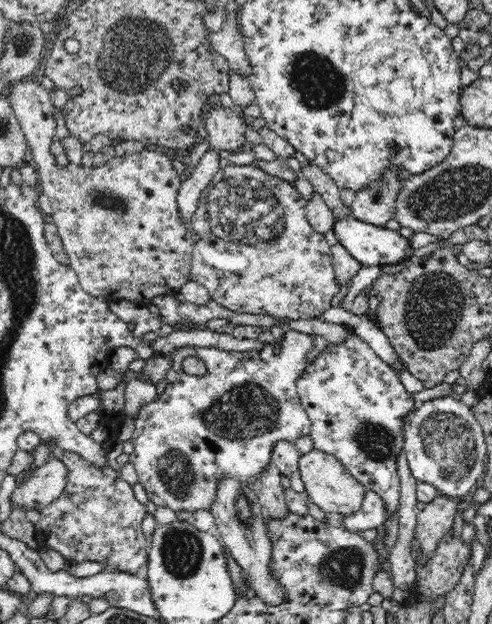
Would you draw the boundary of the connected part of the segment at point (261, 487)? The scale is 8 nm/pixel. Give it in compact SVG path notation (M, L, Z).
M269 465L250 486L268 518L284 519L290 512L281 487L281 473L275 465Z

